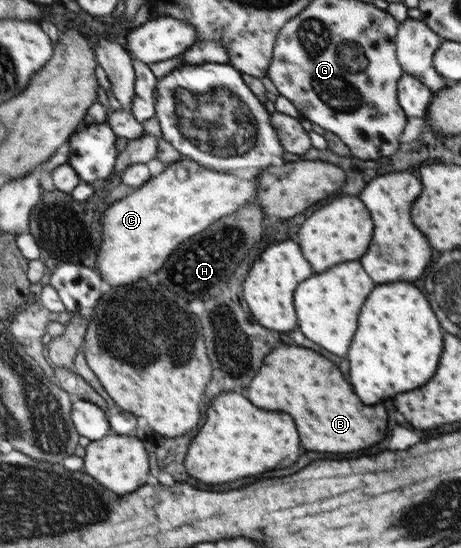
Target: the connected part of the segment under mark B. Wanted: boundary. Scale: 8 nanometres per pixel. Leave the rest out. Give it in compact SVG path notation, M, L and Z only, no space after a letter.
M280 346L272 350L264 358L262 368L250 382L246 394L258 408L288 412L298 426L306 450L336 454L356 452L380 442L388 432L384 408L362 404L338 366L308 348Z

